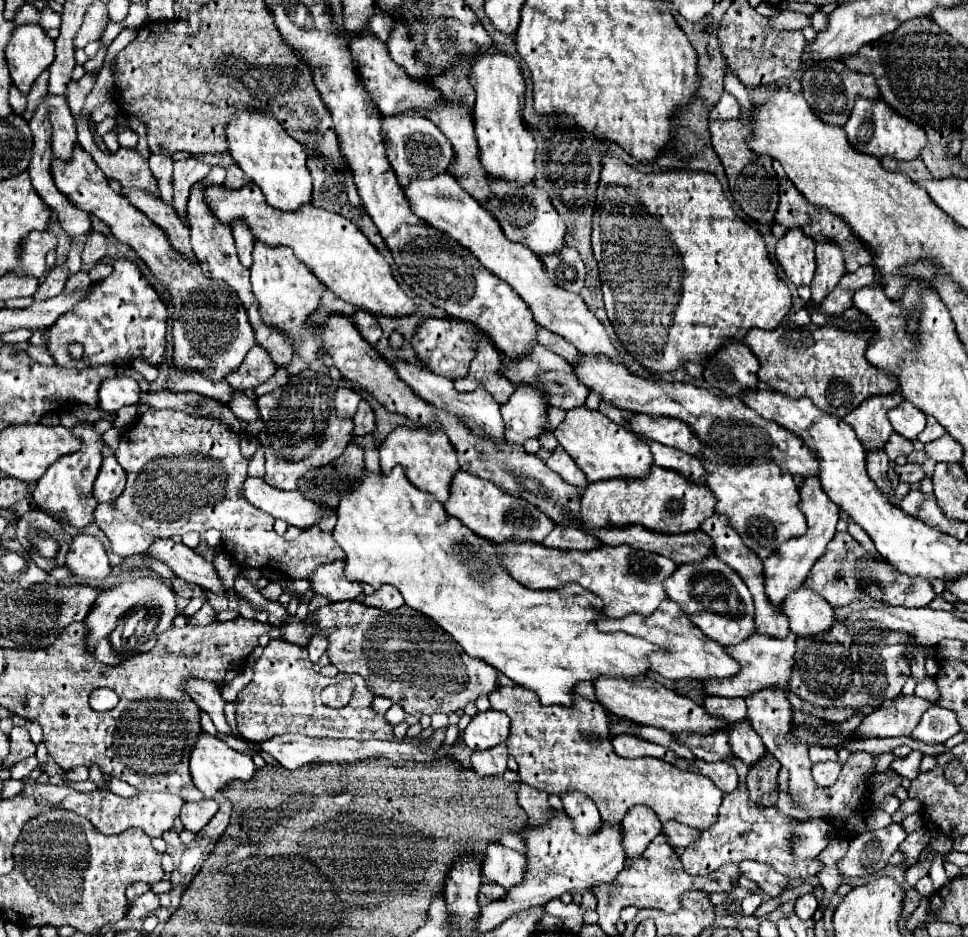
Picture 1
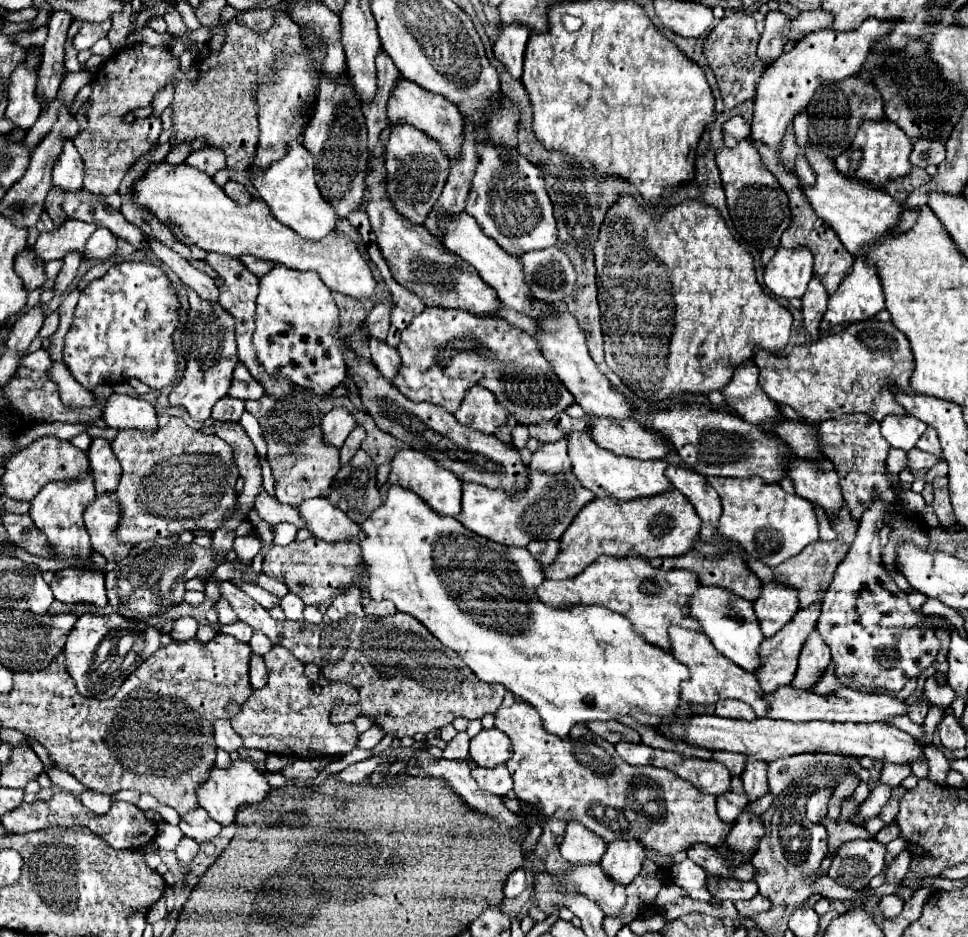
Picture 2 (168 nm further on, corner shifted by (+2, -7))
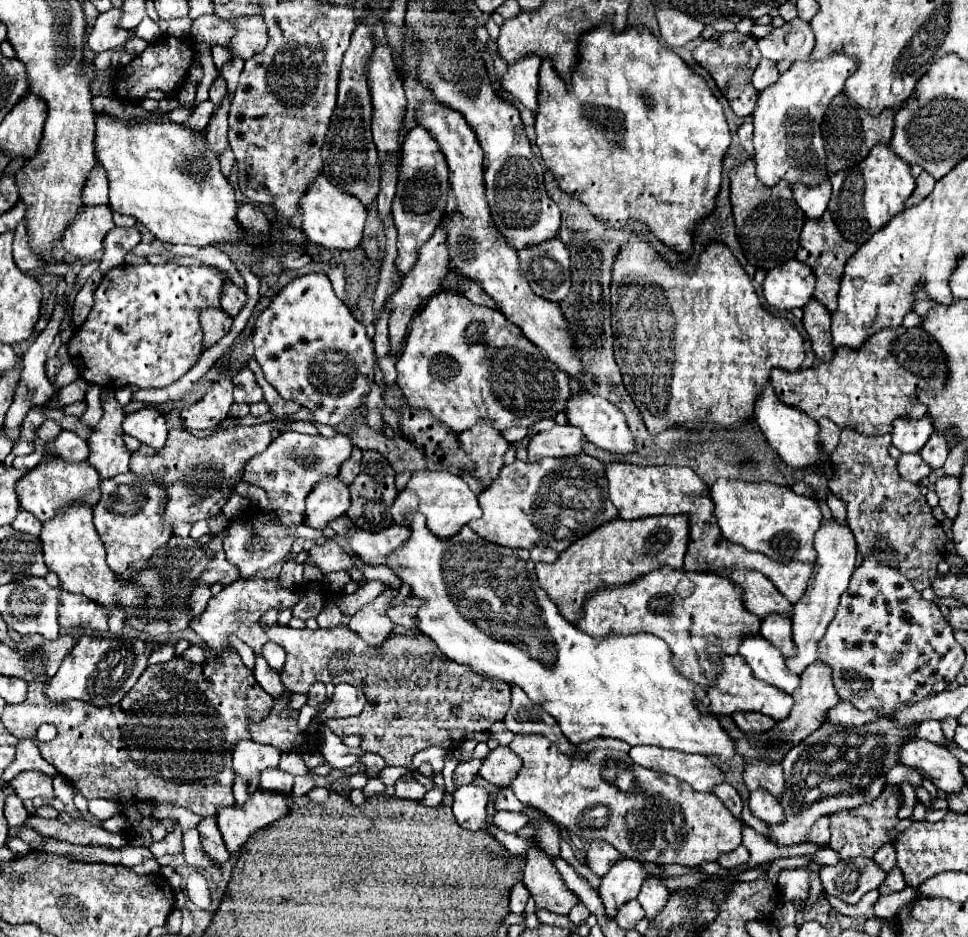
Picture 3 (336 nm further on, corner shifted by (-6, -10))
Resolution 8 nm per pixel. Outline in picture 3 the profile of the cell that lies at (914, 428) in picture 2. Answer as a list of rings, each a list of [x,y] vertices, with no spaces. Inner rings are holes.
[[[926,415],[922,419],[896,419],[894,421],[894,431],[892,431],[892,443],[898,447],[902,453],[918,453],[930,435],[934,433],[934,423]]]

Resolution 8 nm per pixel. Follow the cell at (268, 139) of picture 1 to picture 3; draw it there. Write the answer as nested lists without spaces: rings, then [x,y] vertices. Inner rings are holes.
[[[324,175],[314,177],[314,181],[308,185],[308,191],[300,197],[298,207],[302,213],[302,231],[312,243],[324,249],[346,249],[346,251],[360,245],[366,221],[364,205],[356,197],[336,189]]]

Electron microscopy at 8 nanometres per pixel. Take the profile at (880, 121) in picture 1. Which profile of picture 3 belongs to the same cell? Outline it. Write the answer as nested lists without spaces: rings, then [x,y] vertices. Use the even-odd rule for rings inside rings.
[[[876,143],[870,149],[868,157],[858,167],[832,173],[830,181],[832,181],[832,199],[828,203],[828,211],[832,213],[836,225],[840,225],[842,235],[858,245],[868,241],[870,235],[884,227],[894,215],[902,213],[904,199],[908,199],[908,195],[912,195],[916,187],[916,179],[910,173],[910,165],[904,163],[890,149],[890,145],[884,143]]]

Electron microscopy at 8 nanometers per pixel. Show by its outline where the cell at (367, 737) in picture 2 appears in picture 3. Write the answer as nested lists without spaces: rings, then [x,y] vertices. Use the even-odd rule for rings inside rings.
[[[324,731],[322,755],[334,769],[342,769],[360,761],[364,751],[360,751],[360,747],[346,747],[338,735],[334,735],[332,731]]]

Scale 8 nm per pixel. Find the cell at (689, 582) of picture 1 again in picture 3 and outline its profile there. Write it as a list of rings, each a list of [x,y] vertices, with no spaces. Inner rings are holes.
[[[746,635],[738,647],[738,653],[746,659],[754,677],[766,681],[774,687],[782,687],[782,691],[794,693],[800,685],[800,677],[792,675],[784,667],[784,657],[772,643],[768,643],[762,635]]]

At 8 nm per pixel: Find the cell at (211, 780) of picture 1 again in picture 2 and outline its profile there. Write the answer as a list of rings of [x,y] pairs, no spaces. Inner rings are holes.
[[[236,760],[236,762],[232,762],[232,766],[226,768],[226,770],[212,766],[210,780],[196,790],[196,794],[198,794],[198,804],[210,814],[212,820],[216,820],[216,822],[222,824],[222,826],[234,822],[234,816],[236,816],[236,812],[240,810],[240,806],[260,804],[260,802],[268,796],[268,792],[270,792],[270,786],[268,786],[266,776],[262,776],[262,774],[254,768],[254,764],[248,762],[248,760]]]

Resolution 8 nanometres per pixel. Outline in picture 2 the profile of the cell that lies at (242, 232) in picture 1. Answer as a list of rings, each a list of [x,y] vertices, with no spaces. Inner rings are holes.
[[[242,256],[240,260],[242,260],[242,262],[246,264],[246,268],[248,268],[254,276],[258,276],[258,278],[260,278],[260,276],[264,276],[264,274],[268,272],[268,268],[262,268],[262,266],[264,266],[264,262],[262,262],[260,258],[254,258],[254,256]]]

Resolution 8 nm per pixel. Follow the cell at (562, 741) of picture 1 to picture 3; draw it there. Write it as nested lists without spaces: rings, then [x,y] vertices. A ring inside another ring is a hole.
[[[516,733],[510,749],[518,753],[524,761],[520,773],[512,781],[512,791],[518,801],[540,809],[542,813],[550,815],[556,825],[562,825],[576,833],[578,837],[592,841],[604,839],[614,845],[624,857],[638,859],[642,863],[678,863],[686,867],[698,867],[704,861],[716,861],[716,855],[730,853],[740,847],[742,837],[740,829],[742,823],[736,819],[730,809],[718,799],[714,793],[698,793],[688,783],[656,773],[652,769],[644,769],[636,763],[630,763],[626,757],[568,757],[564,755],[550,739],[544,735],[522,735]],[[630,773],[628,787],[620,785],[620,775]]]

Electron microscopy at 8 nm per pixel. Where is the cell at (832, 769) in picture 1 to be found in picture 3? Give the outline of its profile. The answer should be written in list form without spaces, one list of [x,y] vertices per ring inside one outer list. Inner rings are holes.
[[[824,815],[816,821],[816,825],[812,827],[810,835],[808,835],[810,843],[818,843],[818,845],[826,845],[830,841],[830,817]]]

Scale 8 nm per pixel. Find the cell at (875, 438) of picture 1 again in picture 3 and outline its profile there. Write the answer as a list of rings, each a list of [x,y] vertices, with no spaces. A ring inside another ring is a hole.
[[[842,429],[840,443],[830,455],[834,463],[834,477],[828,487],[838,495],[848,509],[848,527],[852,529],[858,549],[866,557],[868,551],[882,563],[900,569],[922,591],[930,587],[930,579],[938,575],[936,565],[946,553],[946,535],[940,523],[932,517],[932,507],[920,493],[920,485],[908,483],[900,477],[896,461],[888,449],[892,435],[862,435],[854,429]]]

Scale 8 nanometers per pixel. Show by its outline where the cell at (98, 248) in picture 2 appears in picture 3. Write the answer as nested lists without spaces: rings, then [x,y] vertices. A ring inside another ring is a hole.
[[[114,227],[104,237],[104,255],[100,261],[100,271],[108,273],[112,267],[124,263],[124,257],[140,243],[140,231],[136,227]]]

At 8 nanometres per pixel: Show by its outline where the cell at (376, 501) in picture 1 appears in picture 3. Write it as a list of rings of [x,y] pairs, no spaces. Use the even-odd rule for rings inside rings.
[[[412,511],[412,515],[408,515],[408,529],[410,529],[410,537],[408,541],[404,541],[400,545],[400,549],[396,549],[392,555],[388,555],[388,567],[396,573],[396,577],[410,585],[410,597],[416,597],[420,601],[424,601],[414,617],[416,625],[420,627],[420,631],[424,635],[428,635],[436,645],[438,649],[452,661],[460,663],[460,665],[466,665],[470,669],[474,669],[478,675],[484,675],[486,679],[494,679],[494,681],[504,681],[504,683],[510,683],[510,685],[518,685],[520,689],[524,689],[524,693],[530,697],[532,703],[540,705],[546,713],[550,713],[562,733],[566,735],[566,739],[574,745],[582,743],[582,741],[588,741],[588,739],[594,739],[594,737],[616,737],[616,739],[622,739],[626,741],[628,745],[656,745],[656,747],[664,747],[664,749],[678,749],[678,751],[684,751],[684,753],[700,753],[700,755],[718,755],[720,759],[724,761],[730,761],[730,757],[734,755],[734,743],[732,739],[722,731],[722,727],[718,725],[718,719],[710,713],[708,715],[708,697],[706,697],[706,691],[696,685],[694,681],[686,679],[672,663],[672,651],[670,647],[662,641],[662,639],[656,639],[656,635],[652,633],[634,633],[634,635],[620,635],[620,633],[606,633],[604,637],[592,637],[584,631],[580,631],[578,627],[574,627],[572,623],[568,623],[556,603],[552,603],[552,599],[548,597],[548,593],[538,585],[538,577],[536,577],[536,571],[534,571],[534,561],[530,559],[530,551],[528,549],[512,549],[512,547],[502,547],[502,545],[496,545],[496,543],[490,543],[486,539],[482,539],[478,533],[474,533],[468,525],[464,525],[454,537],[448,537],[448,539],[440,539],[436,537],[428,527],[426,527],[426,519],[422,513],[416,513]],[[546,653],[552,653],[556,659],[552,665],[546,665],[542,661],[542,657]]]

